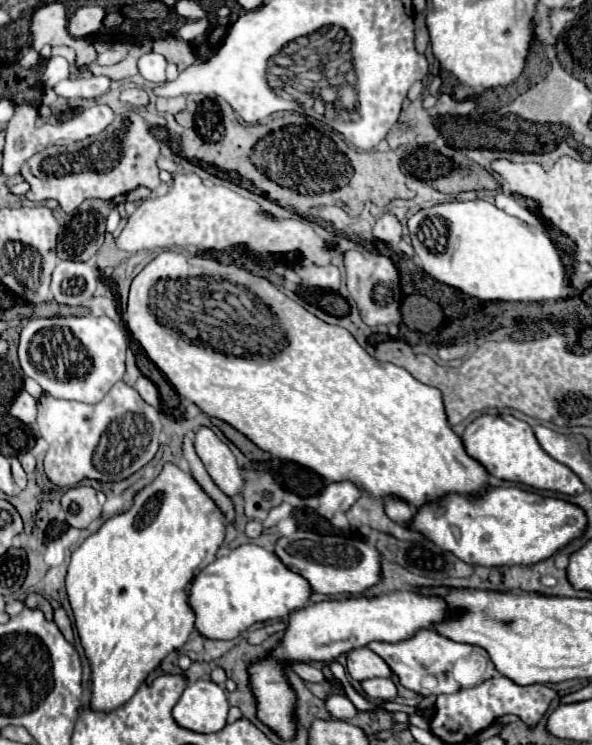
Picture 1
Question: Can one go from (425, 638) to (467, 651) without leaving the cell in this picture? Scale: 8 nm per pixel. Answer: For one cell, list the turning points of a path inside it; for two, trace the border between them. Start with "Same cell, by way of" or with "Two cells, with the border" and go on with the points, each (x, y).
Same cell, by way of (443, 643)

